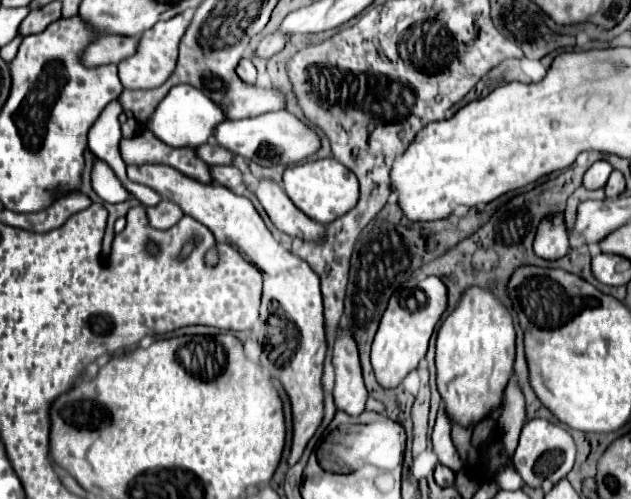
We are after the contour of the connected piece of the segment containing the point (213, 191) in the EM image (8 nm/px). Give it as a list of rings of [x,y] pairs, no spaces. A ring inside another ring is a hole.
[[[158,163],[146,165],[128,165],[128,179],[140,185],[154,189],[162,199],[174,201],[184,215],[194,217],[204,223],[218,243],[227,243],[242,253],[250,263],[262,271],[264,277],[264,297],[262,297],[262,315],[268,327],[266,335],[266,357],[268,369],[278,377],[292,401],[294,417],[294,437],[288,465],[296,465],[302,457],[308,441],[316,433],[324,417],[324,357],[326,357],[326,337],[324,337],[324,307],[320,295],[320,279],[312,267],[296,257],[292,251],[284,249],[268,231],[262,217],[254,209],[252,201],[234,195],[230,189],[214,183],[198,183],[178,169]],[[264,225],[264,227],[252,227]]]

